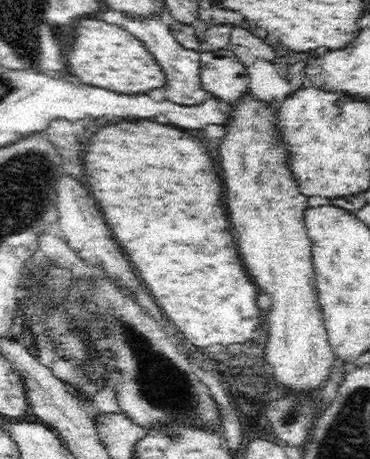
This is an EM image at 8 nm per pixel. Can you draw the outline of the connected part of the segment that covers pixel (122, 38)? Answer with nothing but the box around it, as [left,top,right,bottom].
[68,19,166,93]

